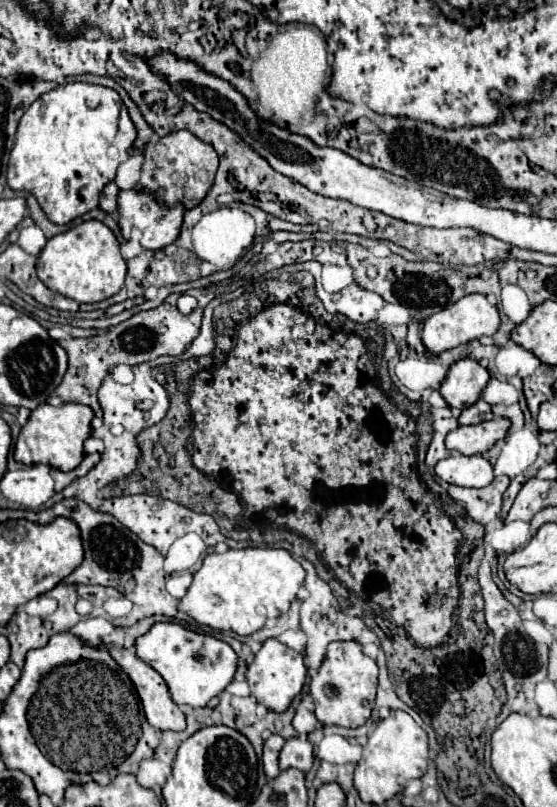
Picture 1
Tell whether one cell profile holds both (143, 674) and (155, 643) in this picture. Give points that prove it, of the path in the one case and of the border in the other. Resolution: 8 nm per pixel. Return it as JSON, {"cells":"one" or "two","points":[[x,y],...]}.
{"cells":"two","points":[[134,649],[135,654],[146,665],[150,665],[152,669],[160,673],[164,681],[166,681],[166,685],[168,685],[174,703],[183,708]]}

